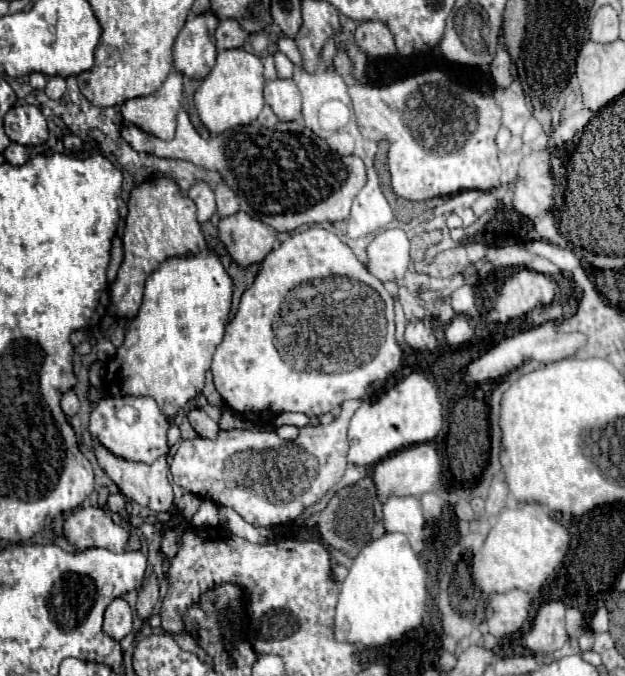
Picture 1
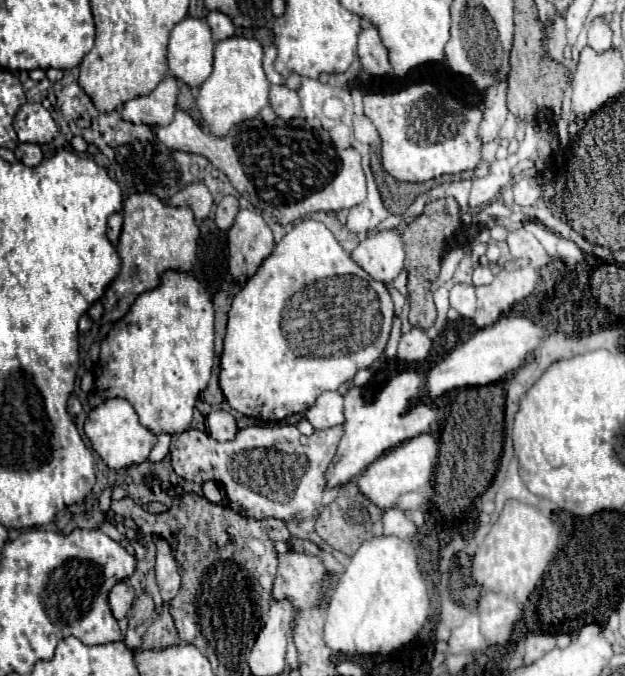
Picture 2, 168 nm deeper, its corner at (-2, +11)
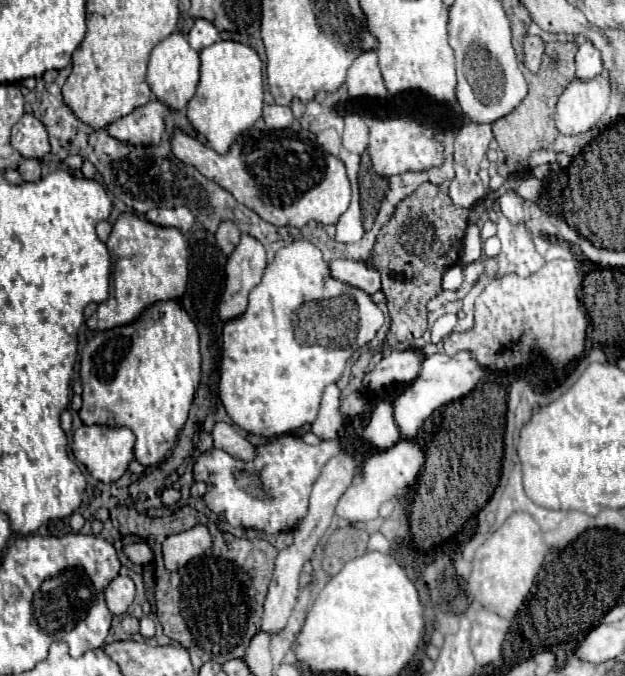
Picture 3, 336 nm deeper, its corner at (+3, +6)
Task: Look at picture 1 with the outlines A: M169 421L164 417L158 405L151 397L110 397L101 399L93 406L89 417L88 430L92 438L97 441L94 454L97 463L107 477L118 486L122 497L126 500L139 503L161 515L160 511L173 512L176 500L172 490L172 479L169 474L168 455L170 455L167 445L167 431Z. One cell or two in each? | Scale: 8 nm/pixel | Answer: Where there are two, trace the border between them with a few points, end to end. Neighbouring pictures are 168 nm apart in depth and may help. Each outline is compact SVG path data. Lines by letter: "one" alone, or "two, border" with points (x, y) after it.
A: two, border (97, 444), (105, 446), (117, 456), (136, 462), (151, 463), (159, 456), (167, 456)

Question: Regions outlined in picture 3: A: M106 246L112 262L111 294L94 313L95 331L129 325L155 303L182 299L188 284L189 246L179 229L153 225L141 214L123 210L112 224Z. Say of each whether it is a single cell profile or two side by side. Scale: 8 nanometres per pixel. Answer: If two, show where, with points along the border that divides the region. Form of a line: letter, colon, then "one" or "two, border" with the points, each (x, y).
A: one

